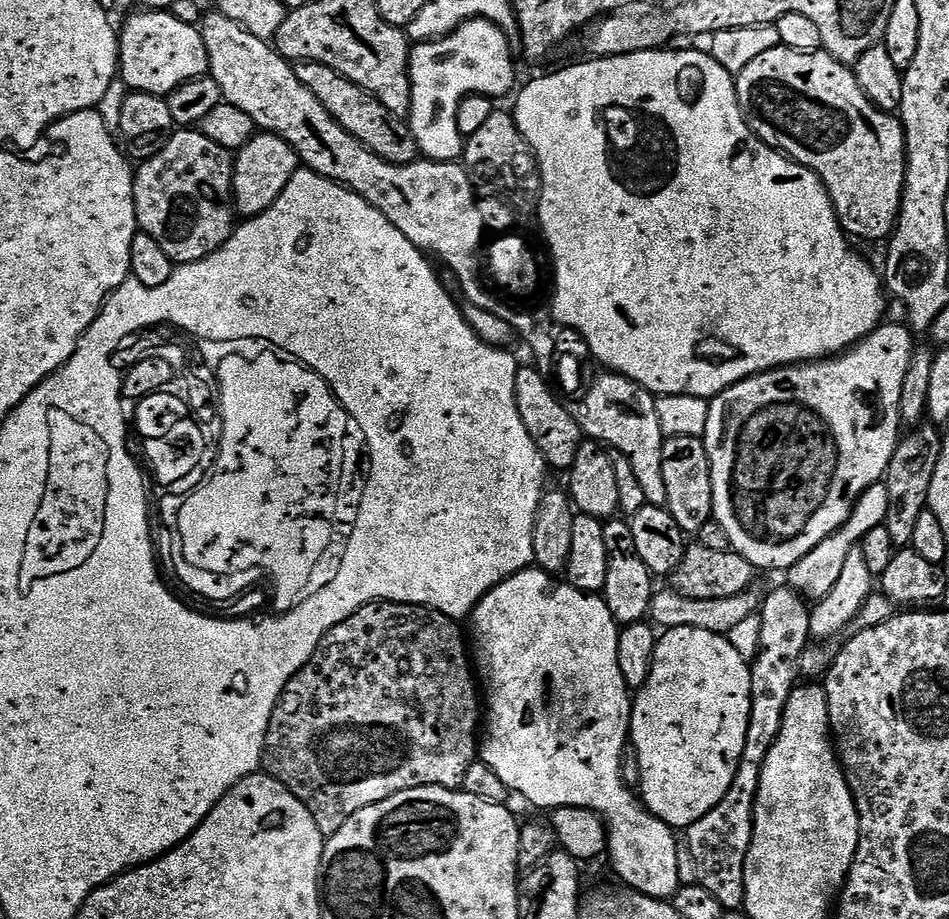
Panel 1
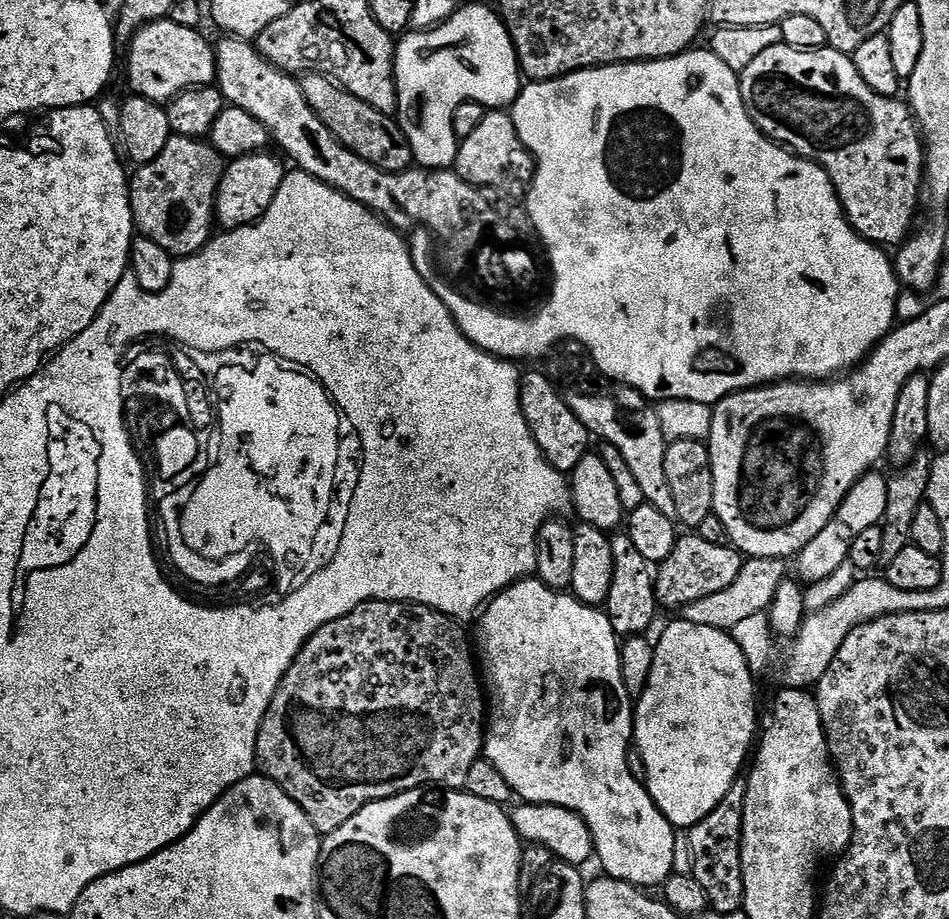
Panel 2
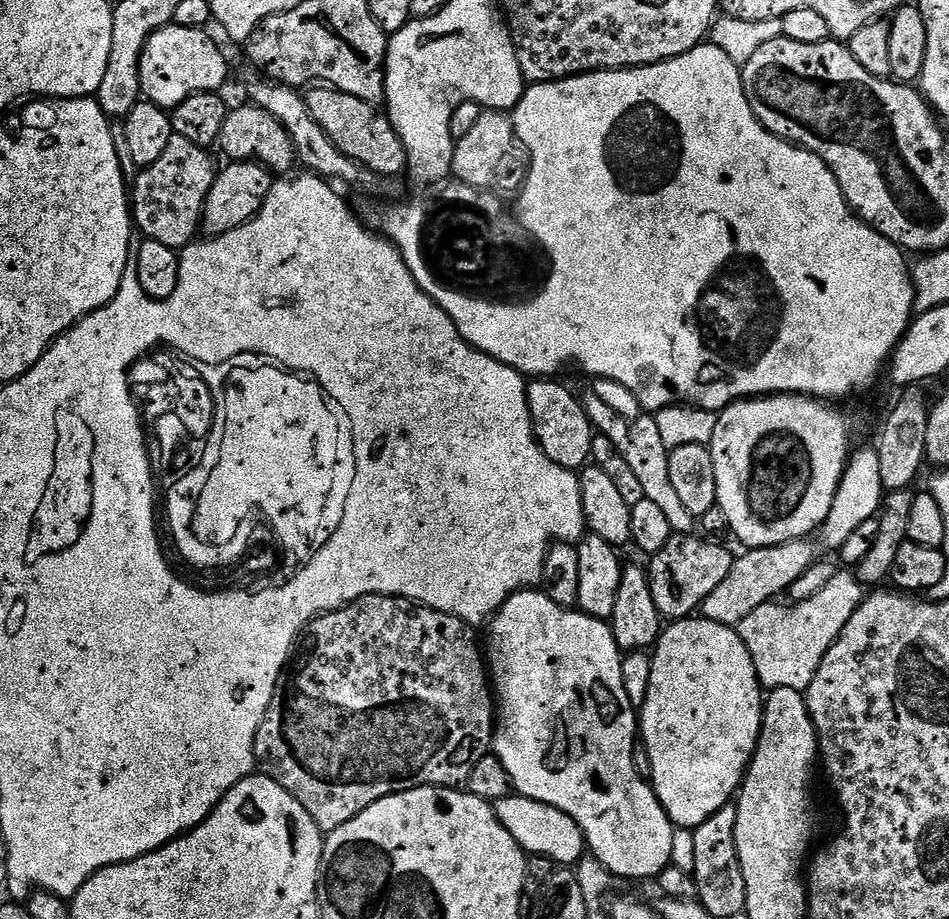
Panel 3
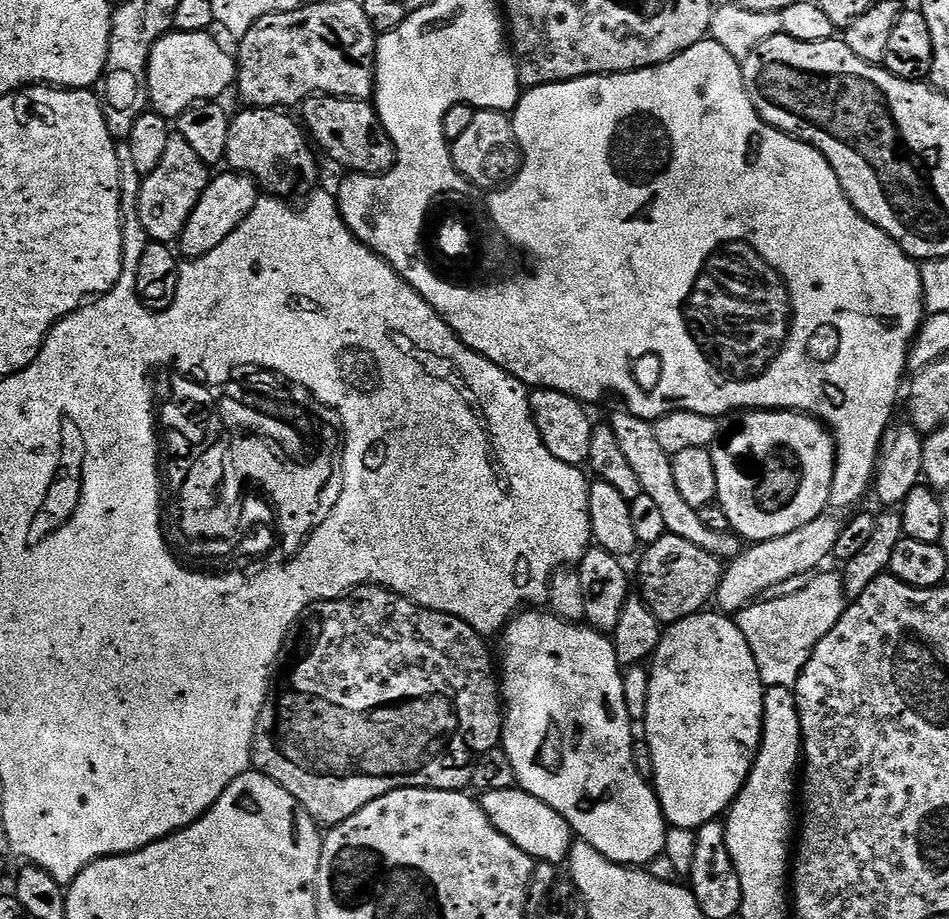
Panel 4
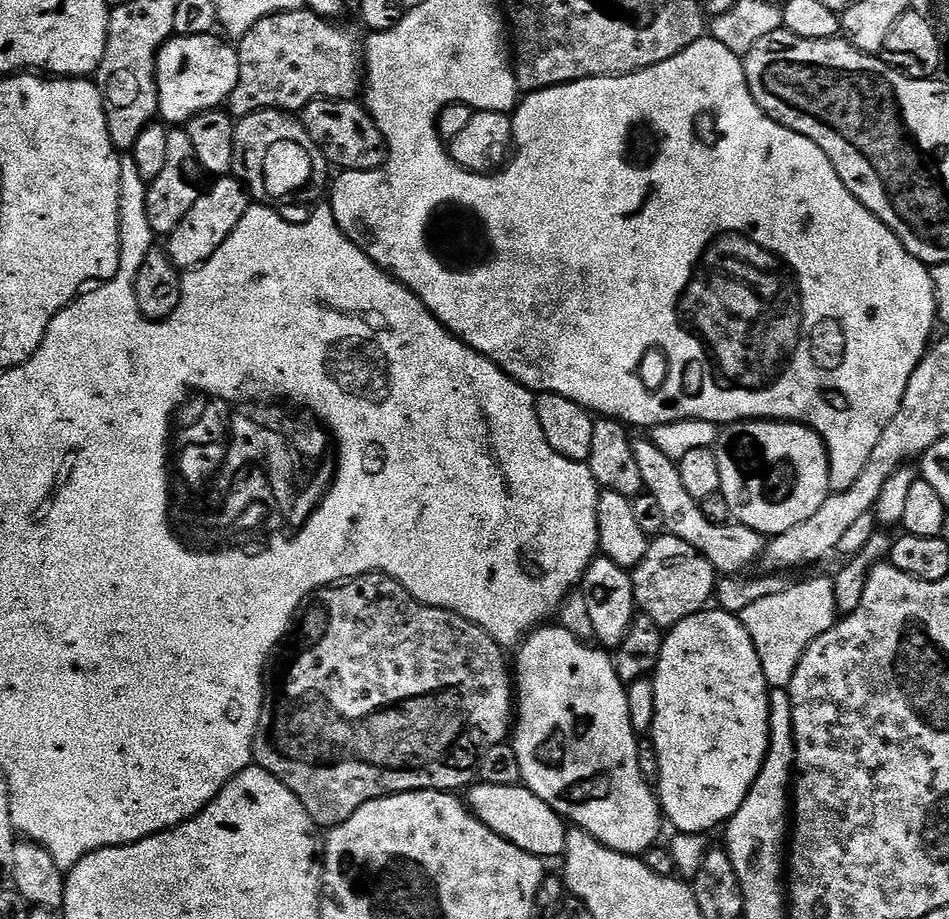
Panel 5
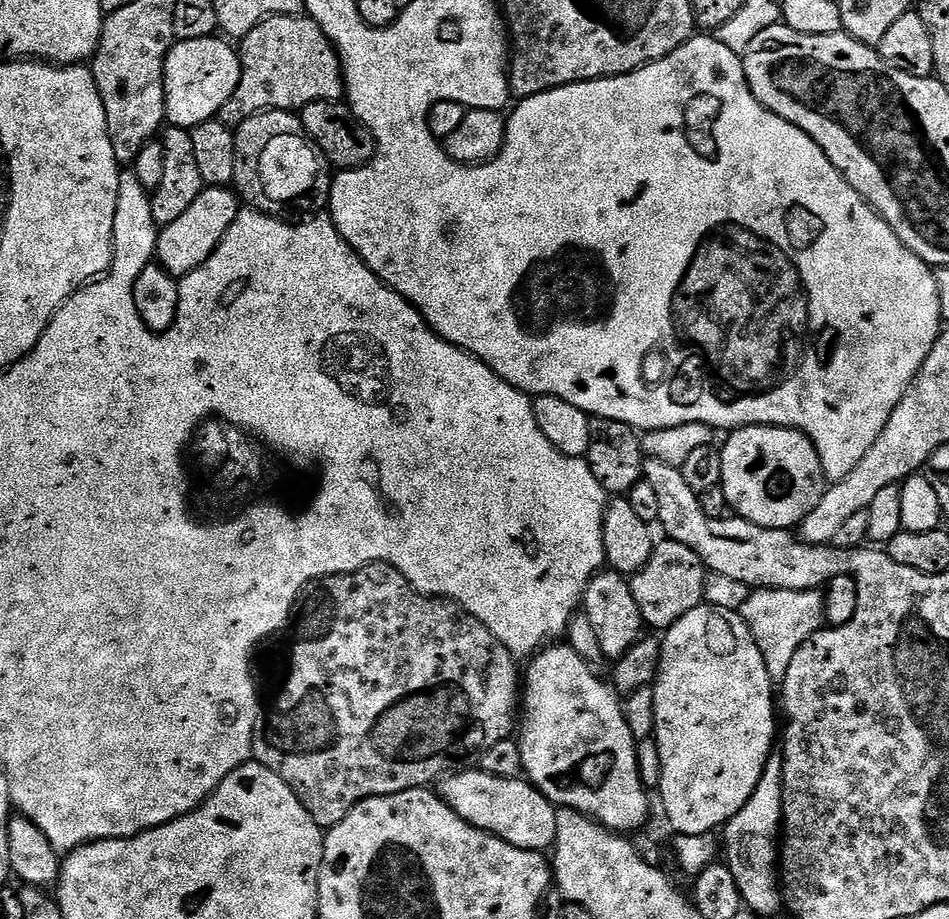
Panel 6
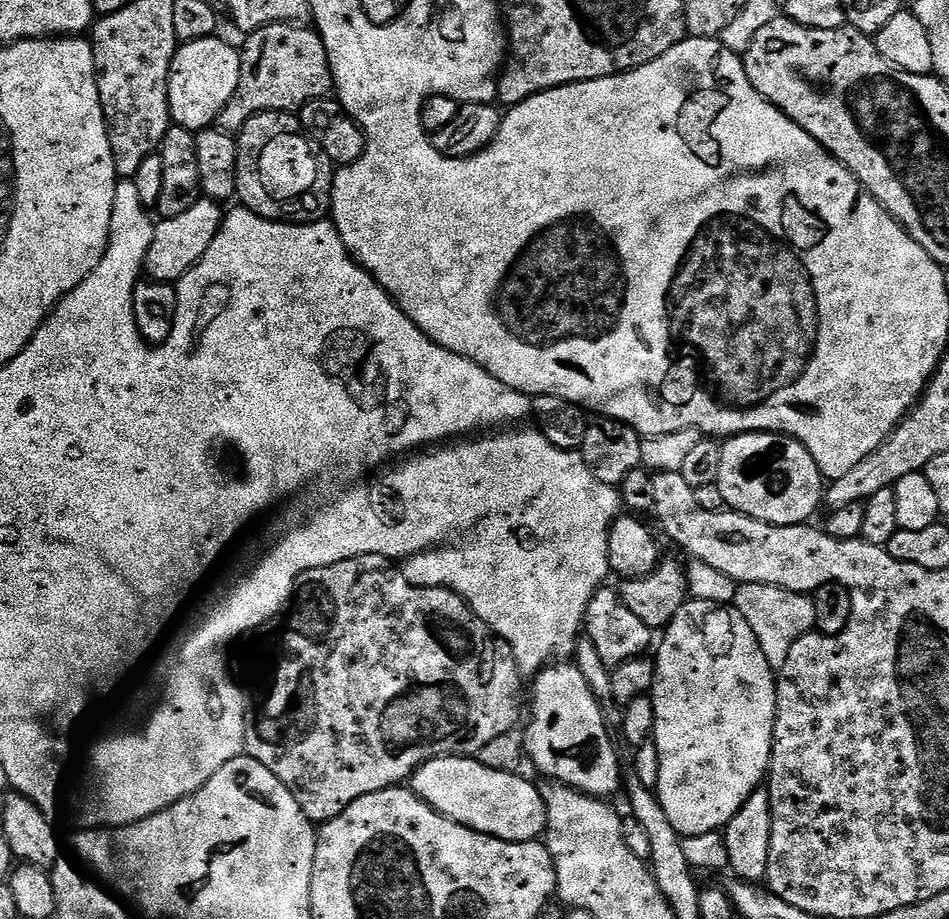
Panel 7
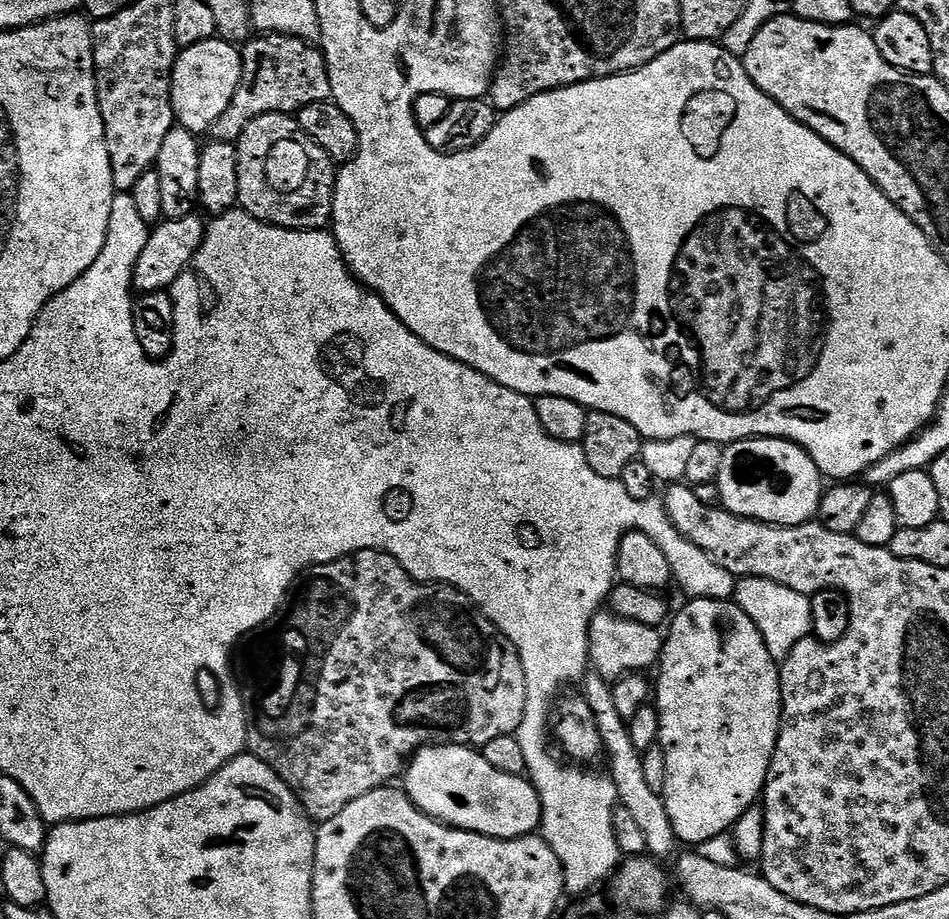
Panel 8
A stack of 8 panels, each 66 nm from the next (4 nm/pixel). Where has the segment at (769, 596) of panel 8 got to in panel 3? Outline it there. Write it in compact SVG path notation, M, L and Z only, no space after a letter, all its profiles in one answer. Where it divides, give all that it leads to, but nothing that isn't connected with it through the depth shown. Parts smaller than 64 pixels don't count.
M840 570L822 590L818 590L818 594L814 594L814 598L791 606L769 602L746 614L738 631L742 642L746 642L746 650L750 650L761 689L785 688L807 693L810 682L814 682L814 674L818 674L818 666L822 666L822 658L826 658L826 650L830 650L838 634L842 634L865 595L865 585L851 571Z

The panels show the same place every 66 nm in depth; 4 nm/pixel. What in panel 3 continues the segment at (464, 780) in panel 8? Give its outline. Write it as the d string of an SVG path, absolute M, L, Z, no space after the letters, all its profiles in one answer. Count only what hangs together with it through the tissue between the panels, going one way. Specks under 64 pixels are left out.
M519 794L495 801L494 807L498 822L510 830L514 842L518 842L525 853L550 858L556 866L575 866L585 859L586 845L582 830L574 818L562 814L562 810Z

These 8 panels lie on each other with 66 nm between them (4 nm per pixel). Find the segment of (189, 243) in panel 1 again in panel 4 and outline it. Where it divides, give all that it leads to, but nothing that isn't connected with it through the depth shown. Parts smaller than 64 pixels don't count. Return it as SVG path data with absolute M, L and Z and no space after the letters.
M178 134L169 135L166 150L162 153L162 162L158 167L143 177L138 194L138 218L146 230L149 241L157 244L171 245L179 241L182 230L194 214L194 206L198 206L198 198L206 190L210 179L210 168L198 158L198 154L190 147L190 142Z

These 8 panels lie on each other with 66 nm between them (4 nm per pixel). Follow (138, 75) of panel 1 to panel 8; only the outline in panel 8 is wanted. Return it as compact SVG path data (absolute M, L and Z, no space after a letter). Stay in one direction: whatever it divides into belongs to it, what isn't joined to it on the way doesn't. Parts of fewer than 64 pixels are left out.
M213 38L183 49L172 71L172 109L176 124L197 134L207 133L230 106L242 78L241 49L235 43Z

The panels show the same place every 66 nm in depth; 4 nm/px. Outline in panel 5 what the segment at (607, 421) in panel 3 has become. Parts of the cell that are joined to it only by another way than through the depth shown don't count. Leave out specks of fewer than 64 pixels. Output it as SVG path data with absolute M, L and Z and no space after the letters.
M650 438L633 439L632 449L634 458L638 458L638 471L642 473L642 482L647 495L658 502L658 507L662 509L662 522L664 523L664 532L674 538L682 538L698 554L704 557L716 567L717 573L724 576L735 576L744 574L748 567L755 562L759 556L763 557L766 552L766 540L759 532L739 522L730 524L715 524L706 522L706 514L702 514L698 501L690 498L686 494L686 486L682 486L682 478L677 461L666 458L658 446Z

